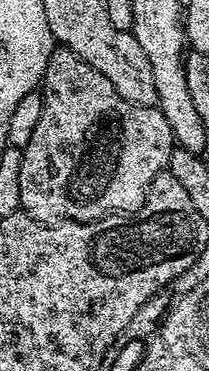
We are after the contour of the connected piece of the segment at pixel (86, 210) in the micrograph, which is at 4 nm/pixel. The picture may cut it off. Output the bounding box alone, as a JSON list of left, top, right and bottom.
[19,48,175,224]

